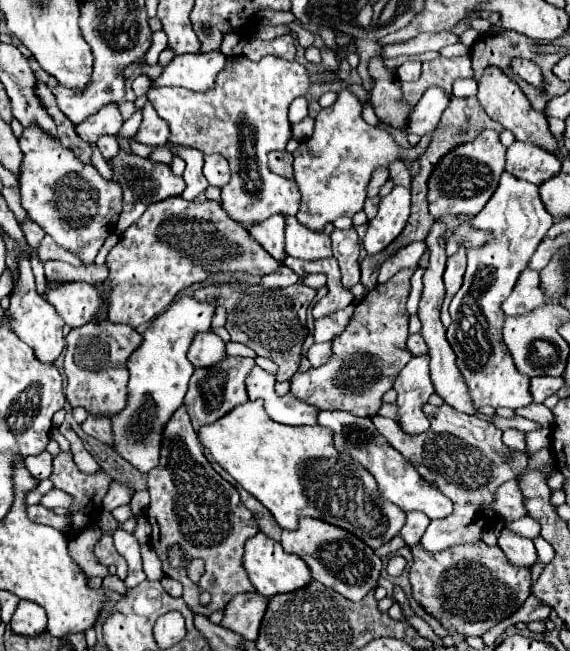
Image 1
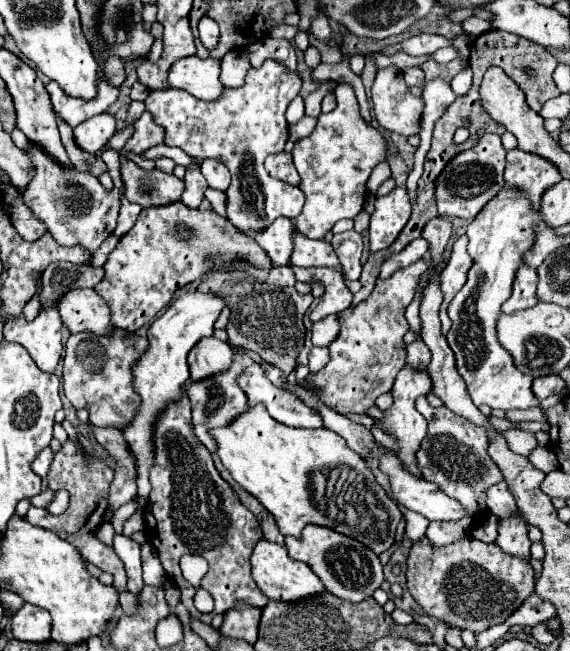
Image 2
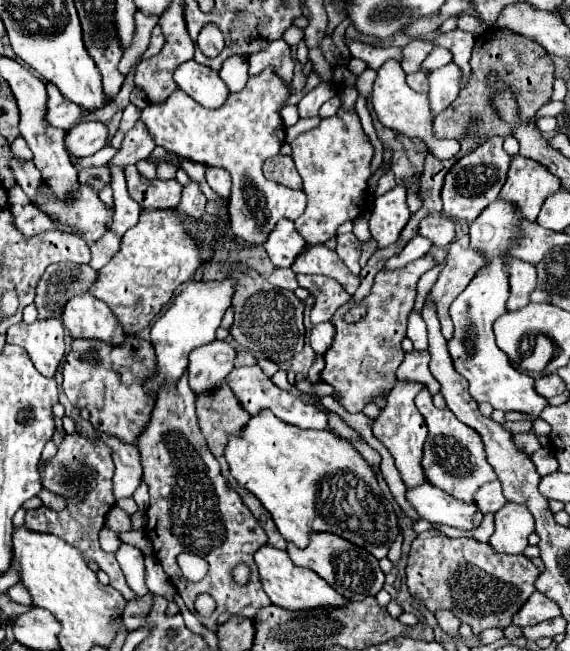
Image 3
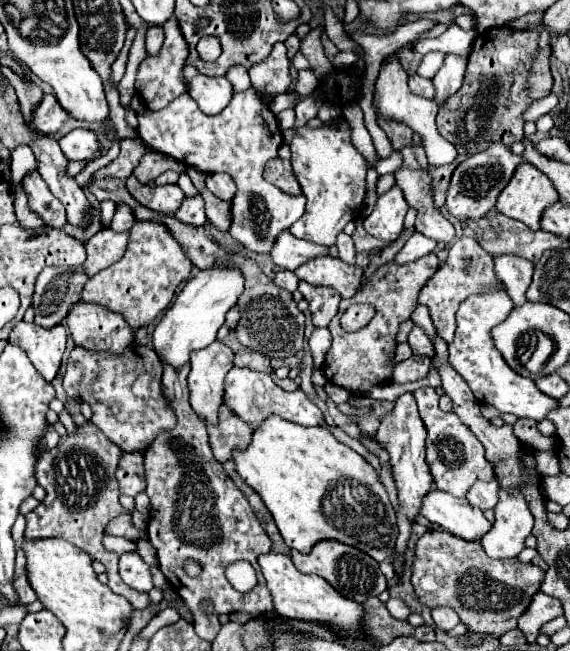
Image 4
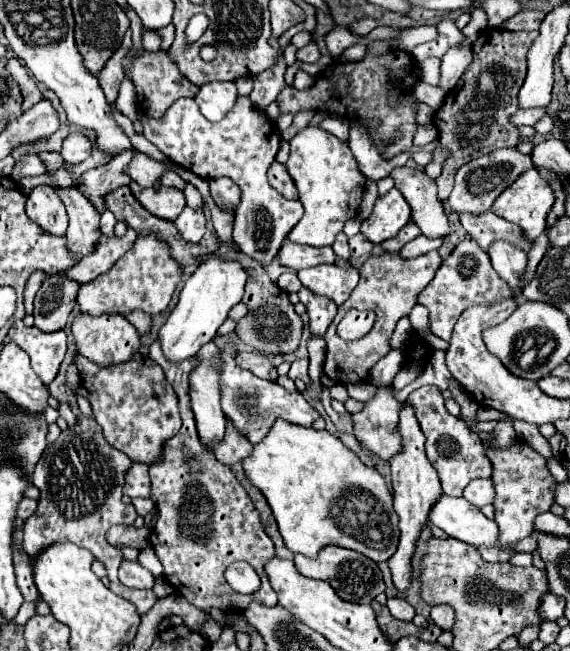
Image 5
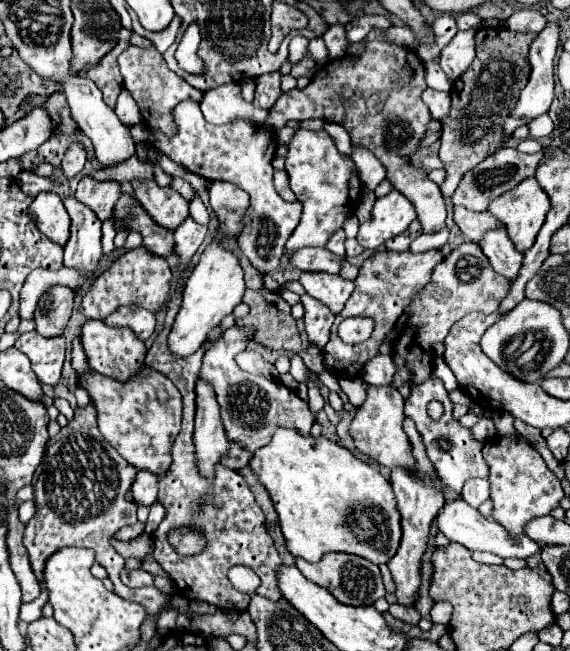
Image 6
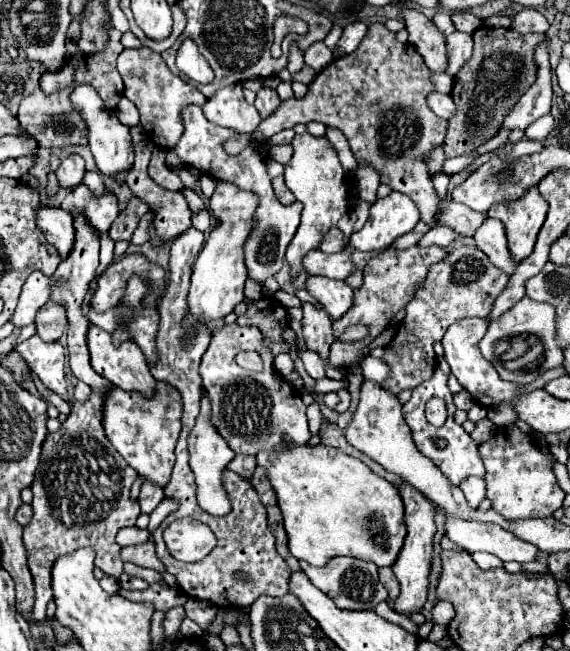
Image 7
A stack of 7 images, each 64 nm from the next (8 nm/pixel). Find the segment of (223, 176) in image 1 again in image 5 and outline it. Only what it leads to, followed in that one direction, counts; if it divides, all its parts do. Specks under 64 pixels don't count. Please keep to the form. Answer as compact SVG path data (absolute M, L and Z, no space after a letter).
M230 178L210 180L210 194L218 208L234 214L240 204L240 188Z

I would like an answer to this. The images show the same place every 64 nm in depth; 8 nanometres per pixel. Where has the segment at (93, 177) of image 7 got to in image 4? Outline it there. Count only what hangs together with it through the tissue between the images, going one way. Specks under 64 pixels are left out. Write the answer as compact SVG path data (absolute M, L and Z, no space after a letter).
M146 152L146 156L140 158L140 164L134 170L134 176L140 180L140 184L150 184L167 170L181 173L186 170L186 166L182 162L174 160L174 158L160 154L160 152Z

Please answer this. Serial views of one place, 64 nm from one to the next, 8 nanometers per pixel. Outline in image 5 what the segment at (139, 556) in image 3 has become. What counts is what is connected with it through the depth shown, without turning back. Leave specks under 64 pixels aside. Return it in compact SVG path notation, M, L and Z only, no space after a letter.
M124 560L120 566L120 580L128 588L152 588L154 586L154 576L142 568L138 562L128 562Z

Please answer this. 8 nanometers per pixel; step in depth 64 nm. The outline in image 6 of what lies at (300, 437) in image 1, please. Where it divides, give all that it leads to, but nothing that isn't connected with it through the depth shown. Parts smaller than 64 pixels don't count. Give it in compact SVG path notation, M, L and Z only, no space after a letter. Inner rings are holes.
M278 428L272 442L266 448L254 452L250 468L258 474L260 482L270 492L274 508L280 516L280 528L286 538L286 548L292 556L300 556L316 564L328 552L346 552L362 556L374 564L388 564L388 560L396 554L402 538L402 528L396 496L390 482L376 468L364 464L336 442L322 436L314 440L312 436L302 436L294 430ZM368 496L372 496L372 506L370 502L366 502Z

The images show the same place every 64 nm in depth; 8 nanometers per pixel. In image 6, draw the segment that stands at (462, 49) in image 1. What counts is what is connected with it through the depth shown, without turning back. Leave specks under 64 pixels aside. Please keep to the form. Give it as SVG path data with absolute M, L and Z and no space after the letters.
M426 62L426 82L432 90L442 90L442 92L450 92L452 82L448 80L448 76L444 76L444 72L438 68L438 62Z

